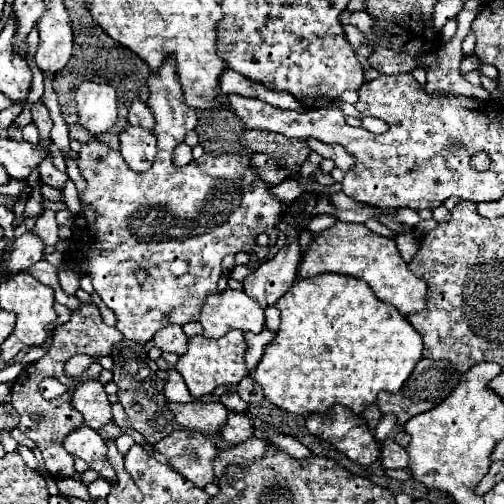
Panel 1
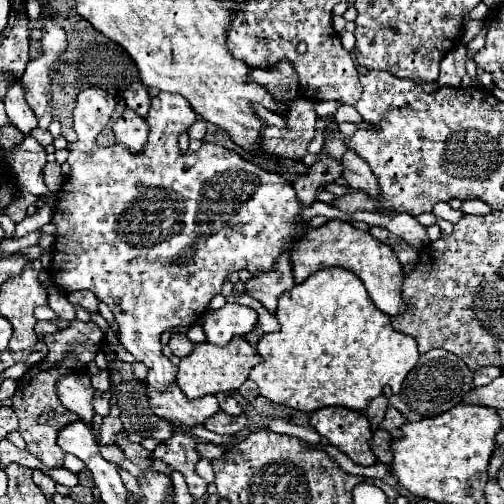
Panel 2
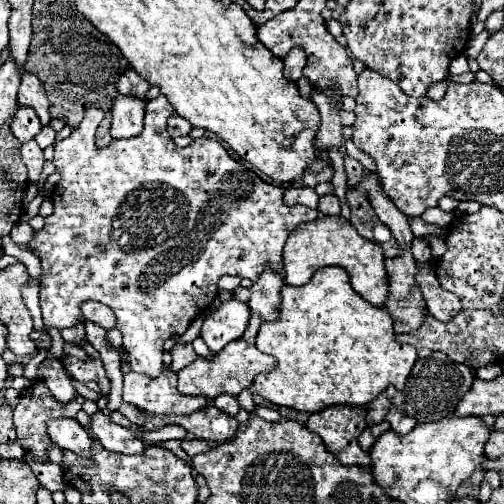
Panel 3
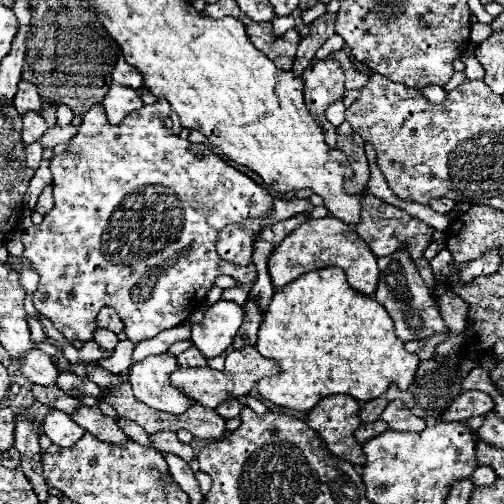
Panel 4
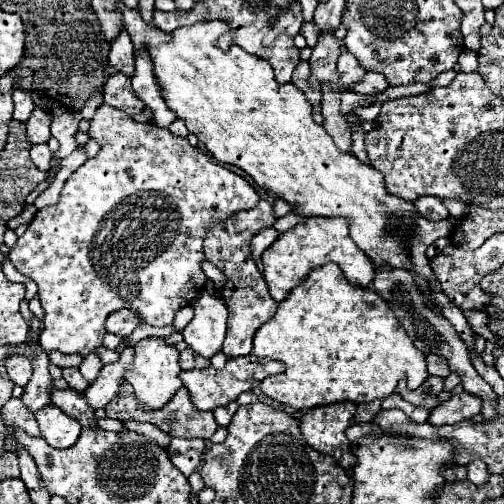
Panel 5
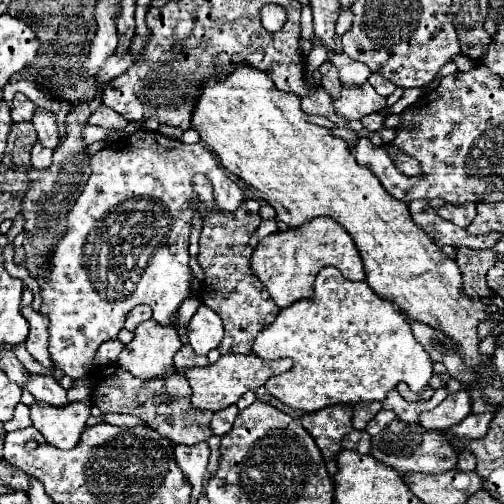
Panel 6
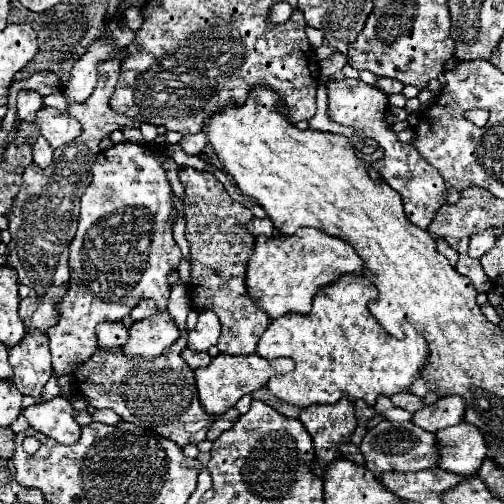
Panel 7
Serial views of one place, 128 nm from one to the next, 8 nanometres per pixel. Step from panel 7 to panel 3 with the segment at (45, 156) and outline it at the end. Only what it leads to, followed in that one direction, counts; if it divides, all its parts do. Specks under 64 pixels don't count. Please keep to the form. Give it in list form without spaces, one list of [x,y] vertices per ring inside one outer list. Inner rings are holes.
[[[34,140],[22,144],[22,162],[28,168],[28,182],[38,184],[42,166],[44,166],[44,154],[42,154],[42,148]]]

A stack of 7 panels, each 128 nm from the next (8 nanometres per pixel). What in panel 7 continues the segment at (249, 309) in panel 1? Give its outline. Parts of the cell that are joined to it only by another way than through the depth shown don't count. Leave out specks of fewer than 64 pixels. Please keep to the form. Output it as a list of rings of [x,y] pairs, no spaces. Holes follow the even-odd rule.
[[[200,312],[196,328],[188,334],[188,348],[204,352],[210,346],[216,346],[220,338],[220,322],[214,316],[214,312]]]

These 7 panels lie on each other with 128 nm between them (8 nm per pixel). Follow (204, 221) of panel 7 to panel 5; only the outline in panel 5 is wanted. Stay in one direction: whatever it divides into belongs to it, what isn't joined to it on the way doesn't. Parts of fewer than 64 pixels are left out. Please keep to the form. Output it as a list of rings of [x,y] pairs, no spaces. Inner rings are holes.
[[[260,200],[256,208],[240,212],[240,214],[236,214],[232,218],[220,222],[218,226],[214,226],[208,232],[206,240],[204,240],[204,254],[206,254],[206,258],[216,268],[220,268],[226,274],[226,278],[228,278],[228,284],[226,284],[226,288],[222,292],[222,298],[228,304],[228,310],[230,310],[230,316],[228,316],[228,334],[226,334],[224,348],[222,348],[222,352],[228,358],[250,354],[250,350],[252,350],[252,338],[254,338],[256,330],[276,312],[278,302],[272,300],[272,296],[268,292],[268,286],[266,286],[264,278],[262,278],[256,262],[252,260],[252,252],[250,252],[250,240],[260,230],[272,228],[276,220],[278,218],[274,216],[272,204],[266,202],[266,200]]]

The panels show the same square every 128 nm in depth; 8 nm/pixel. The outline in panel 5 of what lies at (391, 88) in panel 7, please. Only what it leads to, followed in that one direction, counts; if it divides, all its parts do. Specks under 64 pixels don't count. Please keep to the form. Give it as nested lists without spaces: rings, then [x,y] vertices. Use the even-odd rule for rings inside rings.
[[[366,72],[366,76],[362,80],[358,80],[356,84],[350,86],[350,90],[354,92],[360,92],[362,96],[368,96],[368,94],[376,94],[376,92],[382,92],[388,88],[388,82],[384,80],[384,76],[380,76],[378,72]]]

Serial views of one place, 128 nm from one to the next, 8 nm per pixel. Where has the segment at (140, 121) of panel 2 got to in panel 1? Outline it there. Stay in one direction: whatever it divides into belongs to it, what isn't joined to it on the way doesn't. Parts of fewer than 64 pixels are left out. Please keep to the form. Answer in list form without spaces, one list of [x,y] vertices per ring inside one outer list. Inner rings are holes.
[[[128,126],[120,132],[120,154],[132,170],[144,172],[152,168],[156,156],[156,136],[150,130]]]

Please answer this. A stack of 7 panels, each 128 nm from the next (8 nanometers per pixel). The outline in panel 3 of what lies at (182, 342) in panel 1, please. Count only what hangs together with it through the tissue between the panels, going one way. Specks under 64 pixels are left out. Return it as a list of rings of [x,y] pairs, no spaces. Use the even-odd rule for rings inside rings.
[[[176,344],[172,350],[170,350],[170,354],[172,354],[172,370],[174,372],[178,372],[180,368],[184,368],[184,364],[188,366],[190,362],[194,362],[196,360],[196,352],[194,352],[194,348],[192,348],[192,344]]]

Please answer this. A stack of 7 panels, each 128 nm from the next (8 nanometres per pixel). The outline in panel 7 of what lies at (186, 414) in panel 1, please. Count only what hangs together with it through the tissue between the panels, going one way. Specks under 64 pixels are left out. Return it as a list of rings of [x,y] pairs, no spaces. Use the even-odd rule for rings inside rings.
[[[152,314],[146,320],[134,322],[130,328],[130,338],[122,352],[126,358],[154,360],[164,354],[164,350],[180,338],[180,330],[168,314]]]

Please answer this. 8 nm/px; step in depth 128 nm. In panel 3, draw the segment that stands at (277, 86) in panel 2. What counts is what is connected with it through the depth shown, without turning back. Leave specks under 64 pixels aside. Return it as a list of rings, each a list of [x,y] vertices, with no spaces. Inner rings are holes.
[[[294,48],[288,56],[288,60],[284,62],[284,72],[286,72],[286,78],[290,82],[298,82],[302,78],[302,68],[306,64],[306,52],[302,48]]]

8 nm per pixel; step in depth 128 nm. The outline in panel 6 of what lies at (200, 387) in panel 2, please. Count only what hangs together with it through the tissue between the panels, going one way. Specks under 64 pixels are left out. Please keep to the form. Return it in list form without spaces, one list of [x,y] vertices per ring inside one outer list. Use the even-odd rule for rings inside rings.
[[[226,354],[216,364],[210,364],[206,368],[190,368],[184,374],[186,374],[186,380],[190,382],[190,388],[192,388],[192,398],[190,398],[192,406],[198,408],[198,410],[216,412],[216,410],[228,408],[230,404],[236,404],[238,398],[244,392],[254,390],[258,386],[264,386],[268,378],[272,378],[276,374],[282,374],[290,368],[292,368],[292,360],[288,360],[288,358],[280,358],[280,360],[274,360],[274,362],[264,362],[254,354],[248,354],[248,356]]]

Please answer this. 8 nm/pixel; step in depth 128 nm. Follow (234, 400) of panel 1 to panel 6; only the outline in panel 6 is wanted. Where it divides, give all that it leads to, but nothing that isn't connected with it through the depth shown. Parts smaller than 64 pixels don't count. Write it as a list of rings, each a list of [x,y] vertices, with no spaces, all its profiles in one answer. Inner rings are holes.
[[[228,406],[228,408],[220,410],[220,412],[216,412],[216,414],[212,416],[212,422],[210,422],[212,432],[224,436],[224,434],[232,428],[236,414],[238,414],[238,408],[236,408],[236,406]]]

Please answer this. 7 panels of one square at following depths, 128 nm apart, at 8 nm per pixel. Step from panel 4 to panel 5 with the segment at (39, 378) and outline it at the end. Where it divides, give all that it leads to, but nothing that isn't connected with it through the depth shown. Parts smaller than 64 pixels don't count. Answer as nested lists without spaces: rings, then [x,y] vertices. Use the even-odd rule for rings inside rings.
[[[12,354],[6,360],[6,370],[8,370],[8,376],[12,378],[14,384],[26,386],[32,376],[32,358],[22,356],[22,354]]]

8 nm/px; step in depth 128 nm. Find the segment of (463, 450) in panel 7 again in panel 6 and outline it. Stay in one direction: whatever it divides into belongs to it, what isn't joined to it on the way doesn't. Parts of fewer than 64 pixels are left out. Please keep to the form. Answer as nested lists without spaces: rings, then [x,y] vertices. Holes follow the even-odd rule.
[[[482,412],[482,414],[470,414],[466,420],[462,420],[458,426],[452,426],[450,432],[456,432],[458,438],[462,440],[472,440],[472,438],[480,438],[486,434],[490,420],[494,418],[494,414],[490,412]],[[462,452],[458,456],[458,470],[462,470],[462,472],[474,472],[476,470],[476,458],[470,452]]]

